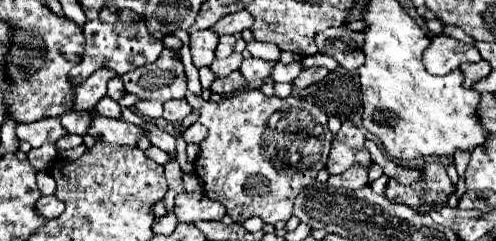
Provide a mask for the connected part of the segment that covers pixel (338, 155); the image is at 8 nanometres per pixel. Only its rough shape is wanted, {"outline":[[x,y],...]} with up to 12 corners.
{"outline":[[343,122],[333,136],[327,170],[369,166],[365,134]]}

